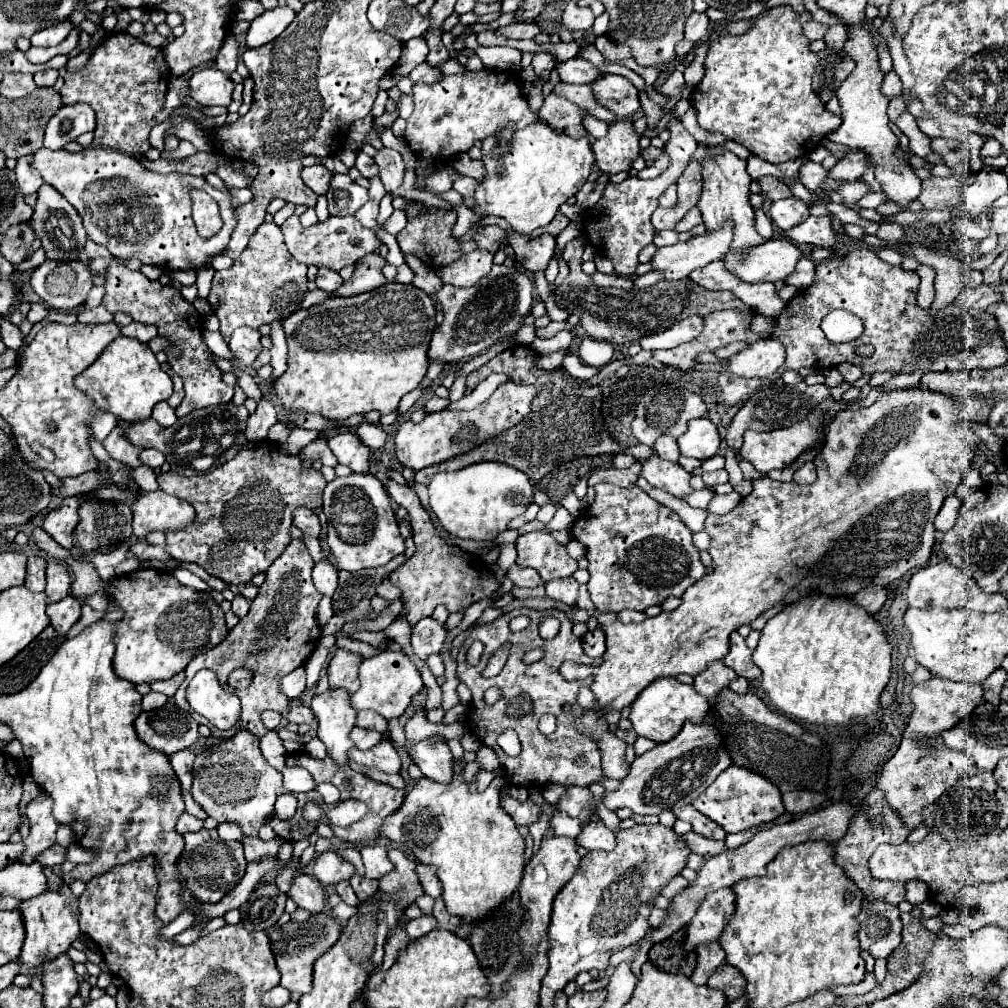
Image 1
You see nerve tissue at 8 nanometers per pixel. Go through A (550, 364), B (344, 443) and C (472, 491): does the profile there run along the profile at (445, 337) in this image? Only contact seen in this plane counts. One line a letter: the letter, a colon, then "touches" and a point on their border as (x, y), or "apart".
A: apart
B: apart
C: apart

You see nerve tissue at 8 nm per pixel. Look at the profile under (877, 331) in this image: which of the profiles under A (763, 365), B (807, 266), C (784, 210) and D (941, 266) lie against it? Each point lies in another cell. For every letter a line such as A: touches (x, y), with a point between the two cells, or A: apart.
A: touches (770, 374)
B: touches (814, 278)
C: apart
D: touches (939, 311)

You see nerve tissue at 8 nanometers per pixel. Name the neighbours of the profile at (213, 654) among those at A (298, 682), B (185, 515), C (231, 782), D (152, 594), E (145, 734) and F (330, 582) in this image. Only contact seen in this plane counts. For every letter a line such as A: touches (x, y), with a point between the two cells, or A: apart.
A: touches (284, 676)
B: apart
C: touches (240, 730)
D: touches (205, 650)
E: touches (185, 710)
F: touches (313, 581)

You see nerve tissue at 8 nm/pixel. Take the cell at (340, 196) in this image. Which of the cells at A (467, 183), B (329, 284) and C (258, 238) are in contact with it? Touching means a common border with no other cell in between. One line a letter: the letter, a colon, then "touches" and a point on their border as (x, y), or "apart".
A: apart
B: apart
C: apart

